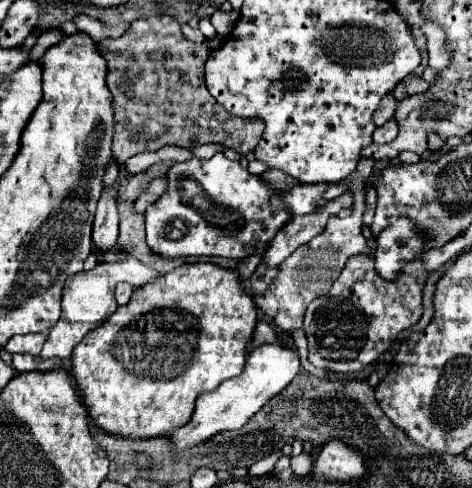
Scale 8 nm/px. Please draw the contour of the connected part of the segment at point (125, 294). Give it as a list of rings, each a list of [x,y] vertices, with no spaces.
[[[125,282],[117,284],[117,290],[115,290],[117,304],[127,304],[129,298],[131,298],[131,294],[133,294],[133,286],[131,284],[125,284]]]

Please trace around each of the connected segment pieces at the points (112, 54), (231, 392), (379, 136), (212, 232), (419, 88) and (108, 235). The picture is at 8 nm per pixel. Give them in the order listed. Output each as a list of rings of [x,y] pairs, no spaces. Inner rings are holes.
[[[153,16],[135,20],[121,38],[101,40],[97,48],[107,58],[109,68],[107,86],[113,94],[115,108],[115,160],[127,162],[139,152],[155,152],[167,144],[193,148],[197,144],[217,142],[243,156],[255,150],[265,126],[261,120],[235,118],[213,100],[203,80],[209,50],[183,38],[175,18]]]
[[[283,338],[271,344],[259,344],[257,348],[249,350],[245,368],[237,378],[225,380],[223,384],[219,384],[217,390],[205,392],[197,398],[197,406],[191,420],[183,428],[177,428],[177,432],[169,432],[169,436],[175,440],[179,448],[189,448],[193,444],[199,444],[201,440],[209,440],[209,436],[223,430],[241,428],[255,412],[259,412],[269,402],[269,396],[275,396],[283,388],[287,388],[287,384],[299,372],[301,358],[295,348],[283,344],[281,340]]]
[[[391,118],[389,122],[385,122],[383,126],[379,126],[379,128],[373,132],[373,142],[385,144],[385,142],[393,140],[395,136],[397,136],[397,122]]]
[[[217,152],[209,160],[199,160],[193,156],[187,162],[175,162],[169,168],[165,180],[167,190],[145,210],[147,244],[153,252],[163,256],[223,256],[241,260],[261,254],[271,236],[275,236],[281,224],[289,222],[291,218],[283,208],[271,208],[269,196],[275,192],[273,188],[265,186],[259,176],[249,174],[239,162],[229,160],[223,152]]]
[[[409,74],[405,80],[405,90],[407,90],[407,94],[415,94],[415,92],[423,92],[425,88],[429,88],[429,84],[423,80],[423,78],[419,78],[419,76],[415,76],[415,74]]]
[[[115,186],[111,190],[103,190],[99,208],[95,214],[95,222],[93,222],[93,242],[103,252],[115,246],[117,234],[119,234],[119,218],[117,218],[115,198],[117,198]]]

